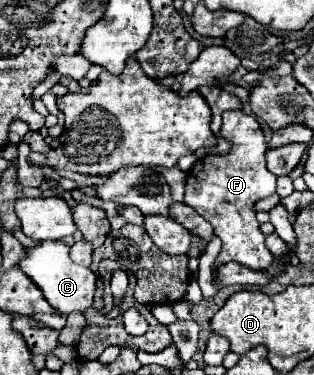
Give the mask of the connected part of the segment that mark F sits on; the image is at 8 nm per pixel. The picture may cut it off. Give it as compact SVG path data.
M225 111L221 135L231 143L231 151L221 156L222 161L207 161L205 163L207 167L191 167L187 171L183 203L193 207L201 217L205 217L213 225L213 233L223 243L221 253L217 255L217 261L213 263L213 271L217 271L219 265L225 265L229 261L237 261L241 265L247 265L249 269L267 269L273 261L273 255L267 251L265 235L259 231L259 223L255 219L255 203L259 199L265 199L275 193L275 175L269 173L266 167L267 143L265 134L261 131L257 119L247 115L245 111Z

